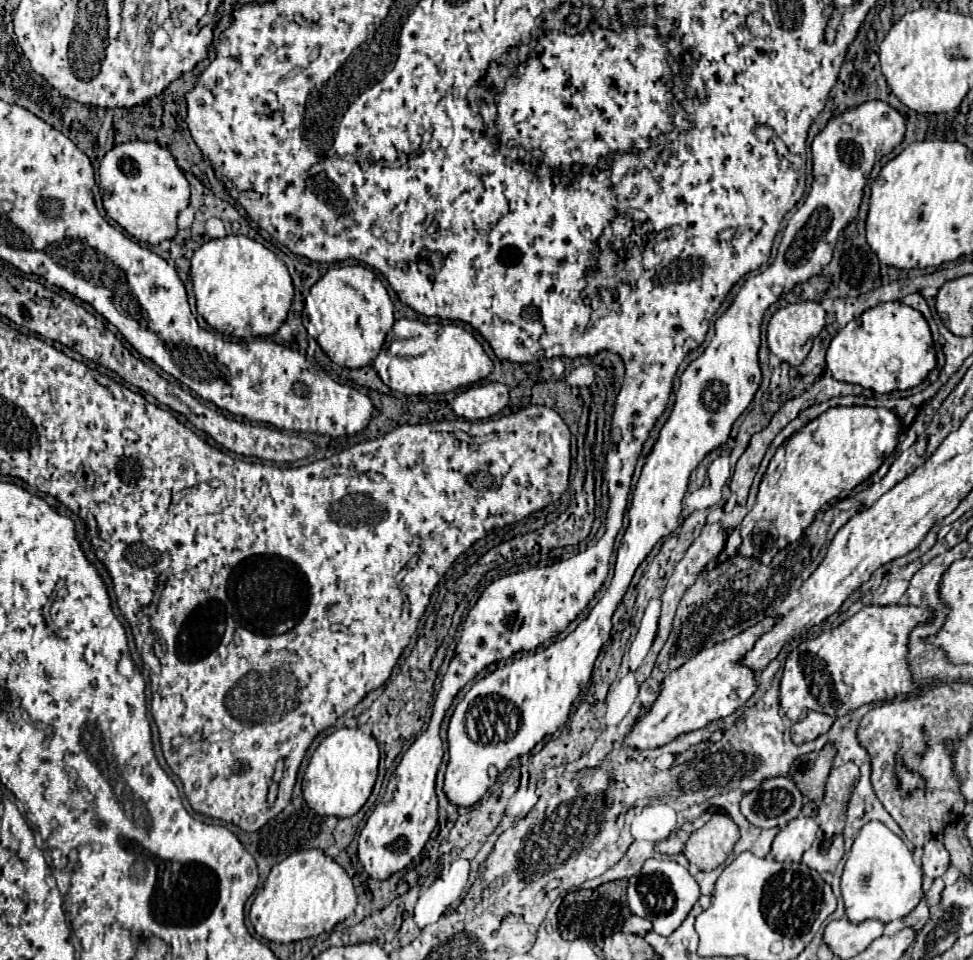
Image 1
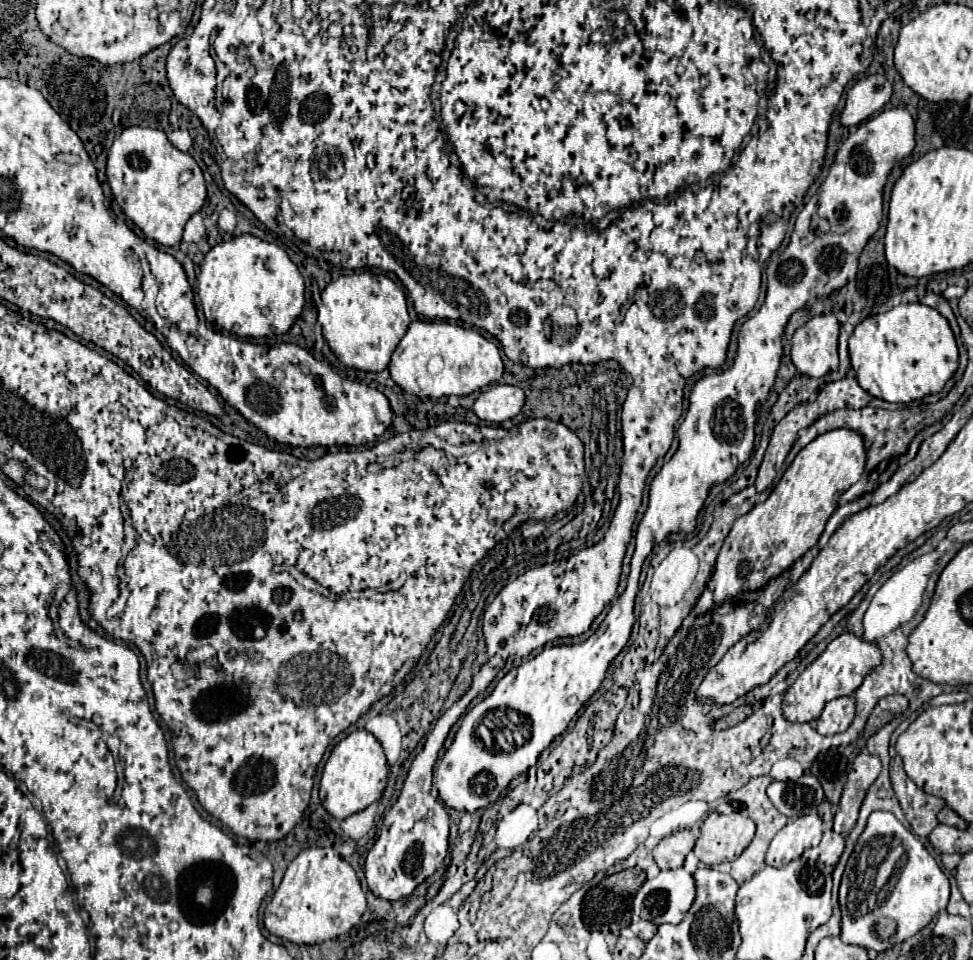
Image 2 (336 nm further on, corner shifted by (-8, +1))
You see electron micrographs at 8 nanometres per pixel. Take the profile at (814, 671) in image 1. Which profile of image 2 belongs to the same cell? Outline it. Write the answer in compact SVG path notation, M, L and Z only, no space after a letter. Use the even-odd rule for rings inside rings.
M842 632L838 638L834 638L828 648L798 676L798 680L786 690L782 712L784 718L790 722L814 722L824 704L840 698L840 696L852 696L860 682L876 668L880 666L880 648L876 642L864 642L862 636L856 636L852 632Z

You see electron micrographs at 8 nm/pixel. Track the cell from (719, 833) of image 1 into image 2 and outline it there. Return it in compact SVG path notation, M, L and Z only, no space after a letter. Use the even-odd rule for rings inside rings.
M710 812L700 826L694 854L708 866L734 860L752 842L754 830L754 822L740 812L732 812L728 816Z

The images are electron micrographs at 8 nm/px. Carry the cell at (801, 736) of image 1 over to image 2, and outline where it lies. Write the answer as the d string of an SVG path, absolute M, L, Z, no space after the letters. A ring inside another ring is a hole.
M842 696L836 700L830 700L820 718L816 720L816 732L824 736L834 736L838 732L844 732L854 718L854 698Z

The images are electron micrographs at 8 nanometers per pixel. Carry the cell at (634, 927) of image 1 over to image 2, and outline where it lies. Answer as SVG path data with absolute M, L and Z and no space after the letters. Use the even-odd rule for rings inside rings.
M634 920L634 922L630 924L630 930L632 930L638 938L642 938L644 942L648 942L648 940L656 934L656 926L654 926L652 922L646 922L646 920Z

